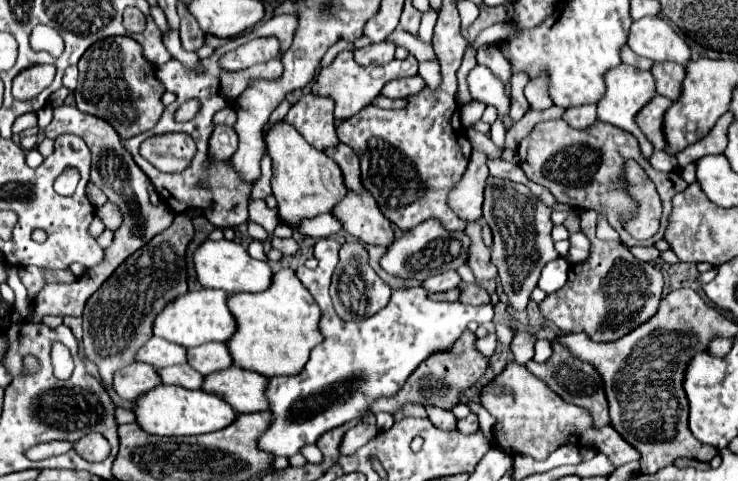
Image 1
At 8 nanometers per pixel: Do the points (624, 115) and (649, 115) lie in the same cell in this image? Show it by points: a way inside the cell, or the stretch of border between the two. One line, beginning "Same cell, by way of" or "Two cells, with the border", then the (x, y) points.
Two cells, with the border (644, 135), (640, 129), (637, 129), (635, 117), (640, 112), (641, 107), (644, 107), (645, 103), (648, 103), (649, 99), (654, 97)

